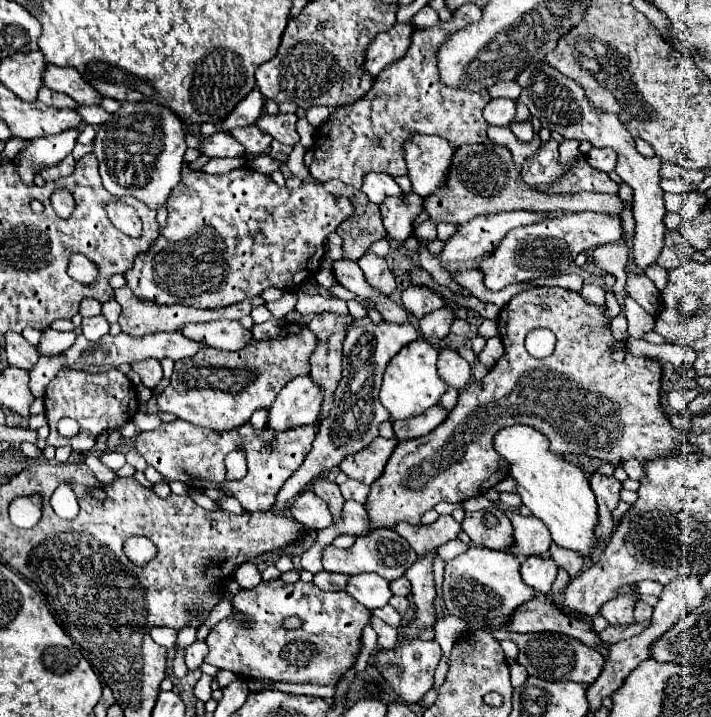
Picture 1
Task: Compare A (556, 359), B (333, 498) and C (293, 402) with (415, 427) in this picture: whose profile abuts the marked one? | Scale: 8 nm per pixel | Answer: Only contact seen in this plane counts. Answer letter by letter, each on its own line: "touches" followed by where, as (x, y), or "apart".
A: touches (427, 434)
B: apart
C: apart

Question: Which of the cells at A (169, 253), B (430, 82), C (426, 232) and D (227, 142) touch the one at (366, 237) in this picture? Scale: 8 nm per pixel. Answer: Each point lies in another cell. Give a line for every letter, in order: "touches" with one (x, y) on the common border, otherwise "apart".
A: touches (347, 199)
B: touches (343, 182)
C: apart
D: apart

